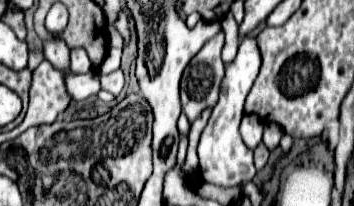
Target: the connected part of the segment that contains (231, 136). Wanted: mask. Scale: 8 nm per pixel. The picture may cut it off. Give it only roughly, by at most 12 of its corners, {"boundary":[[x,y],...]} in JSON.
{"boundary":[[254,36],[226,66],[220,100],[200,136],[202,180],[254,178],[238,126],[260,70]]}

